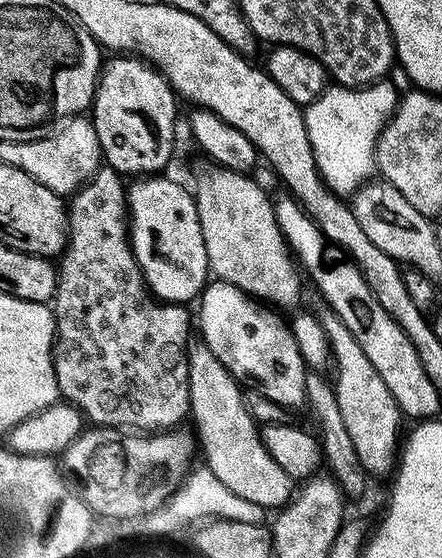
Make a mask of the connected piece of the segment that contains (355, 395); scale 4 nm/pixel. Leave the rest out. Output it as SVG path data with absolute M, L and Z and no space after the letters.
M333 312L326 313L322 318L325 336L331 346L331 357L336 364L336 378L334 387L337 396L338 409L342 414L342 421L346 432L353 441L354 451L358 460L368 474L391 475L398 466L398 455L402 449L402 430L400 434L400 405L394 400L390 388L386 388L386 380L378 376L378 368L366 360L366 352L358 348L358 340L350 336L349 328Z

